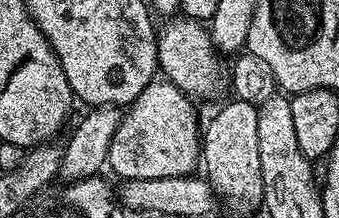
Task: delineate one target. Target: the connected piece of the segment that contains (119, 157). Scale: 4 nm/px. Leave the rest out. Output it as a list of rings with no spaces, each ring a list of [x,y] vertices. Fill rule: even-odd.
[[[153,81],[148,87],[141,89],[141,97],[134,99],[123,111],[117,133],[113,133],[113,141],[107,154],[107,167],[115,170],[123,181],[192,174],[196,170],[195,162],[198,164],[201,159],[201,119],[199,123],[195,116],[195,107],[191,103],[194,102],[185,92],[168,81]]]

